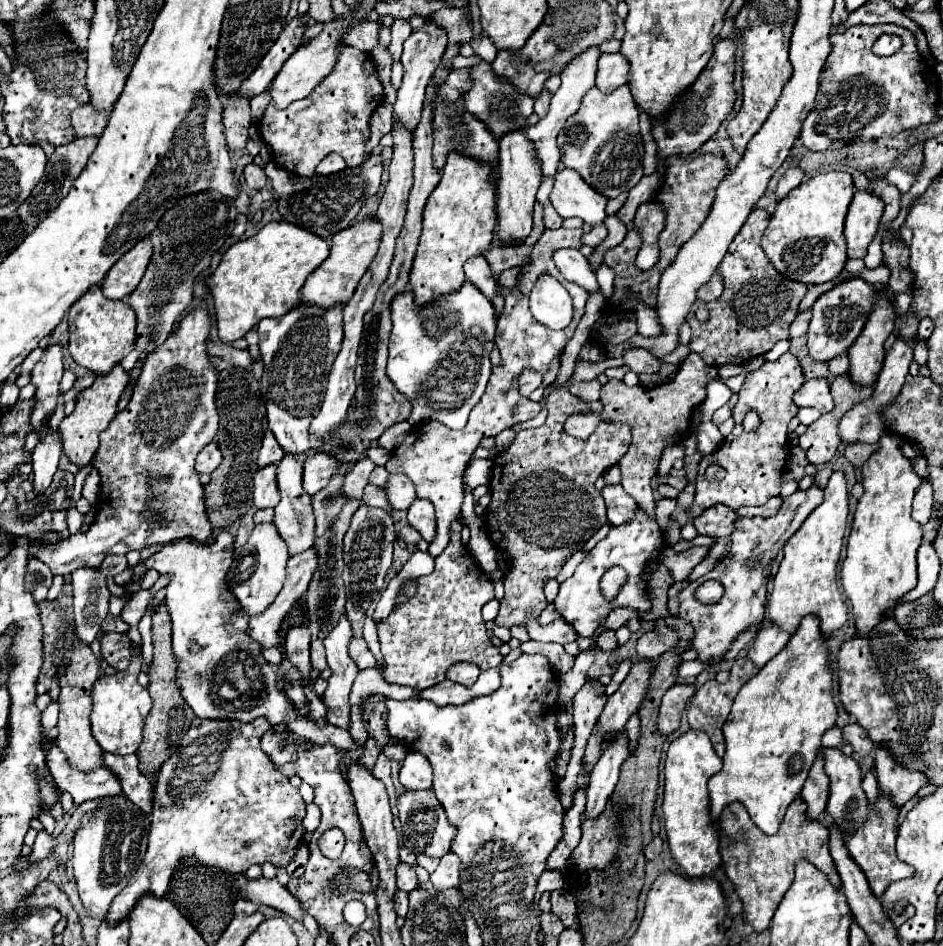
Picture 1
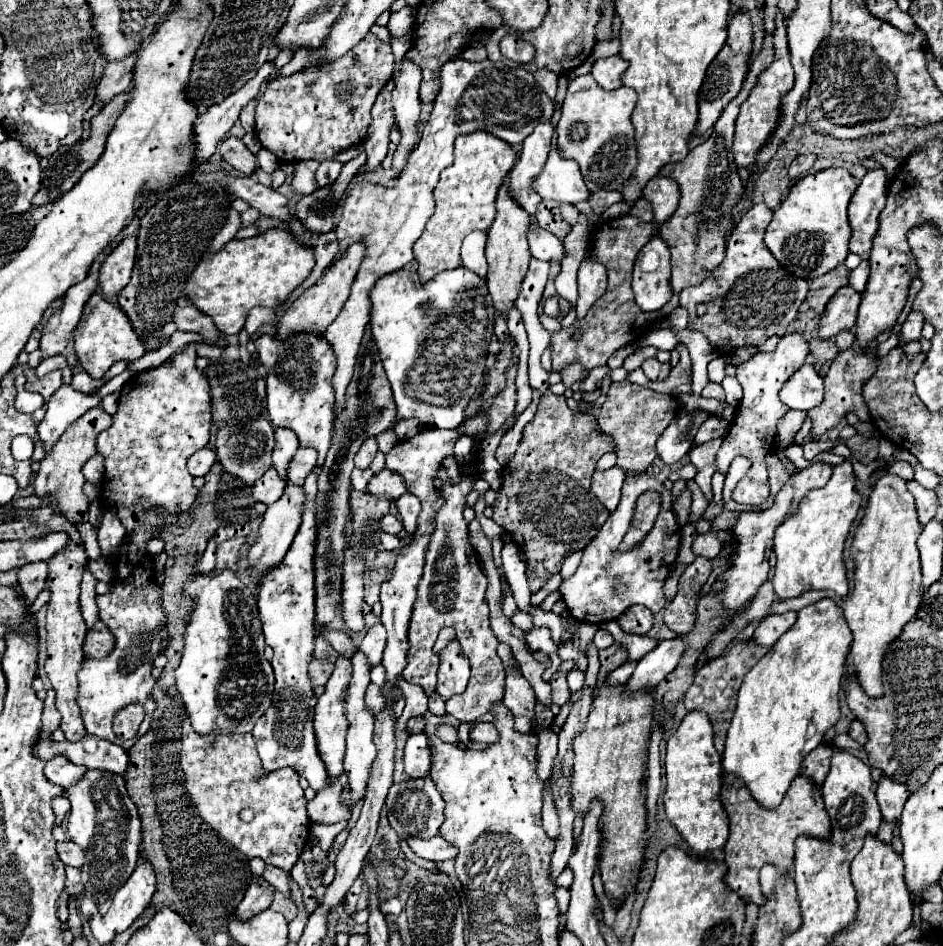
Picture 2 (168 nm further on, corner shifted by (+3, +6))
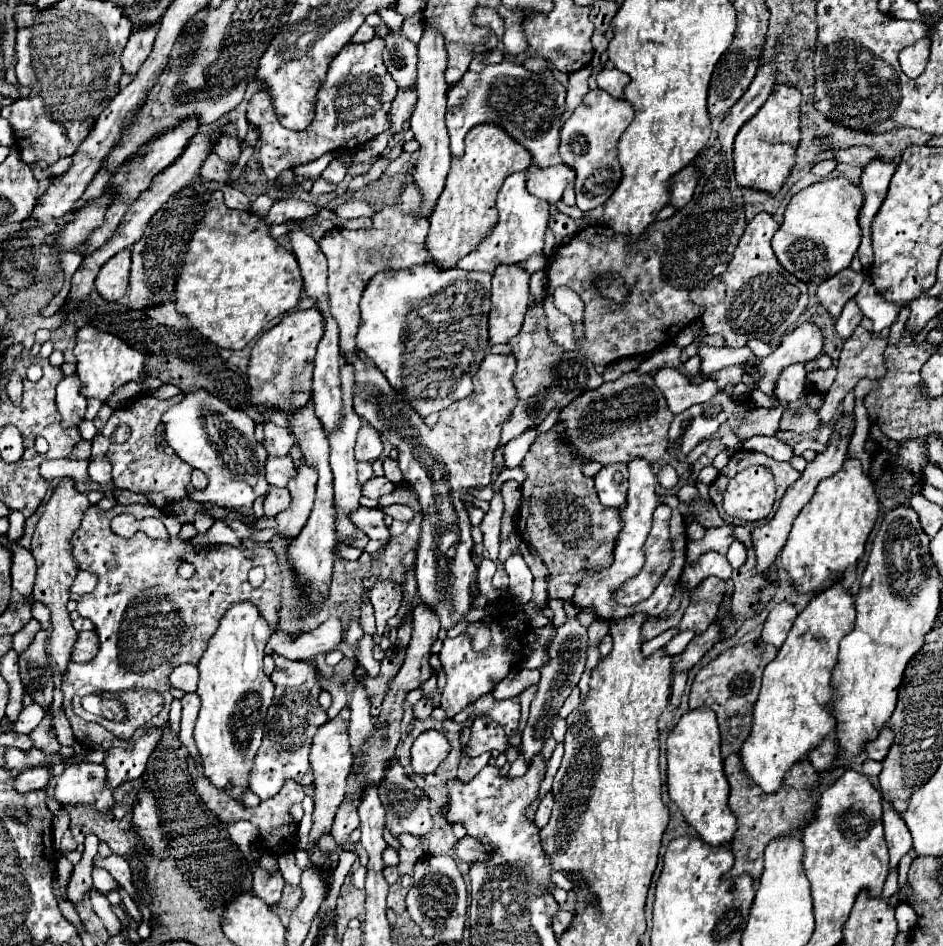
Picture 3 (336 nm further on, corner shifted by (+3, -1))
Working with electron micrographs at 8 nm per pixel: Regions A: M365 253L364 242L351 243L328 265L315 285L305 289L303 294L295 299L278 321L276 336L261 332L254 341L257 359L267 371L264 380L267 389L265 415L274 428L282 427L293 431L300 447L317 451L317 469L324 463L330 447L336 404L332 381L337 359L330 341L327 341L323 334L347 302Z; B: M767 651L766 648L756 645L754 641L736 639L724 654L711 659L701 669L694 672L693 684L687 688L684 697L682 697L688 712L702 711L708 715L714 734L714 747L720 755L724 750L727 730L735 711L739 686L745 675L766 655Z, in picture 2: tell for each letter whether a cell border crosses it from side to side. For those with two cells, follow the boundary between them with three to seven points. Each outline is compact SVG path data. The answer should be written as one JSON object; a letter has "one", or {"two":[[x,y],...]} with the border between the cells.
{"A":{"two":[[322,335],[314,330],[298,330],[291,331],[284,336],[276,336]]},"B":"one"}

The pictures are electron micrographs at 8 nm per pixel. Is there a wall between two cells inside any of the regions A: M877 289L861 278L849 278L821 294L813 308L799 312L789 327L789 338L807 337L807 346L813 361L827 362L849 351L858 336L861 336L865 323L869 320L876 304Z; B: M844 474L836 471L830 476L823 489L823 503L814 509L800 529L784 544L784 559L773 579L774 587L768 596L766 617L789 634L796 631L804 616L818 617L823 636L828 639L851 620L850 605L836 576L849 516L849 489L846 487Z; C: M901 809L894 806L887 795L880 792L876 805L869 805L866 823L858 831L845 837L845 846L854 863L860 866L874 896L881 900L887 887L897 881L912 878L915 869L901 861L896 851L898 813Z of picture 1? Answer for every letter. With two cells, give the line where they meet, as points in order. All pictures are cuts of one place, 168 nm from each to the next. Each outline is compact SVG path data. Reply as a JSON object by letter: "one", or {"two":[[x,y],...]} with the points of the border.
{"A":{"two":[[811,308],[809,322],[806,336]]},"B":"one","C":"one"}

